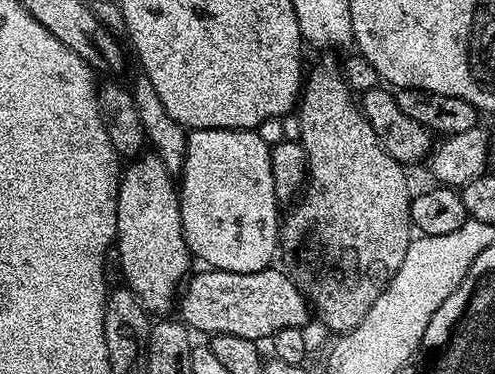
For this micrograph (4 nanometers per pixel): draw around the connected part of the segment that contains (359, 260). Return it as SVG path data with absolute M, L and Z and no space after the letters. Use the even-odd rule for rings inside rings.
M338 62L336 64L319 63L312 71L310 68L303 85L301 98L297 104L298 115L299 135L297 134L297 139L298 142L303 144L303 152L307 158L307 177L305 180L305 190L302 192L298 202L294 204L296 207L288 215L286 212L282 216L279 225L278 250L281 252L281 263L283 259L284 264L282 263L282 266L297 285L299 292L307 299L314 318L316 320L320 319L329 330L335 331L334 333L346 333L357 325L361 325L365 313L369 313L369 309L373 309L373 301L377 301L377 297L381 297L381 293L389 285L389 281L393 281L397 269L401 269L401 261L405 261L405 253L409 249L413 238L413 228L411 225L413 190L411 191L410 185L407 184L407 175L403 172L406 171L404 164L399 163L393 157L389 157L389 153L385 153L377 133L373 133L373 125L369 125L369 121L363 116L363 108L357 102L356 92L352 91L350 85L347 84Z

